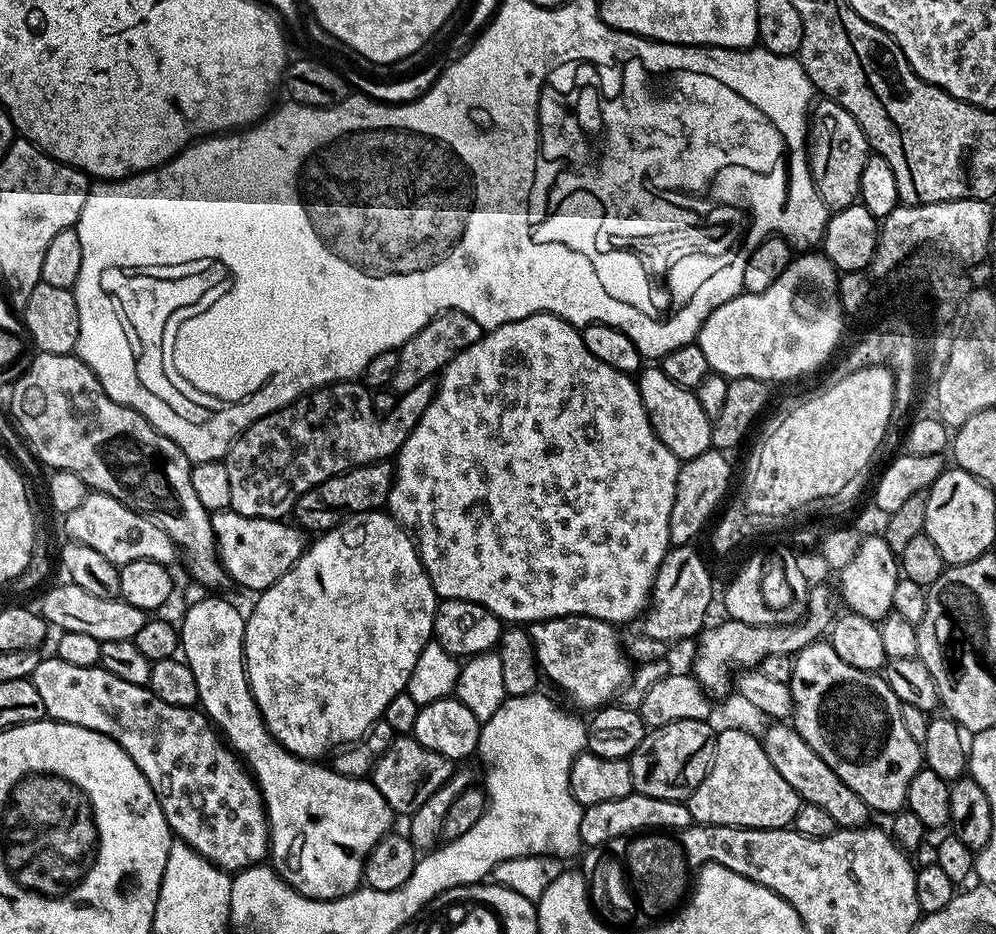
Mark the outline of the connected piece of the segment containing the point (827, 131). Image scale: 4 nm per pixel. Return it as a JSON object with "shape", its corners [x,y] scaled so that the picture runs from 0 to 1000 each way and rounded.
{"shape":[[[830,105],[824,106],[813,120],[811,135],[811,181],[825,216],[835,227],[860,217],[865,199],[865,182],[873,166],[871,149],[845,113]]]}

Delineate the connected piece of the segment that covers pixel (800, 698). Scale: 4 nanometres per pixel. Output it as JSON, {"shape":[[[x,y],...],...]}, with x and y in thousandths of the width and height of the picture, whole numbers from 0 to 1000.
{"shape":[[[820,687],[809,692],[804,698],[798,699],[795,709],[793,736],[797,755],[797,778],[799,785],[815,800],[817,807],[821,807],[821,812],[825,812],[825,816],[829,816],[829,820],[833,820],[833,824],[837,824],[841,829],[841,833],[845,833],[845,837],[849,837],[849,842],[853,842],[853,846],[857,846],[857,850],[861,850],[861,854],[865,854],[865,859],[869,859],[877,870],[892,869],[891,872],[899,872],[905,868],[912,859],[914,833],[918,833],[918,829],[926,820],[926,801],[925,798],[918,794],[918,790],[914,790],[914,786],[910,783],[910,773],[906,773],[904,748],[898,743],[898,739],[894,739],[894,734],[887,723],[870,719],[869,717],[861,717],[857,713],[853,713],[853,709],[845,709],[845,704],[841,704],[841,700],[837,700],[834,688]]]}

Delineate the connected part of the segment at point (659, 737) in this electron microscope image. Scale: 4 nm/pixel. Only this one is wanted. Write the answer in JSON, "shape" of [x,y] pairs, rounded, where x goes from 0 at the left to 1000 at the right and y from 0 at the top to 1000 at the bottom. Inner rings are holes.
{"shape":[[[686,771],[685,773],[673,773],[664,779],[654,781],[647,787],[645,794],[637,802],[635,808],[630,810],[636,845],[644,852],[690,858],[695,847],[705,837],[705,833],[709,833],[709,829],[717,816],[720,781],[714,779],[713,776],[711,771]]]}

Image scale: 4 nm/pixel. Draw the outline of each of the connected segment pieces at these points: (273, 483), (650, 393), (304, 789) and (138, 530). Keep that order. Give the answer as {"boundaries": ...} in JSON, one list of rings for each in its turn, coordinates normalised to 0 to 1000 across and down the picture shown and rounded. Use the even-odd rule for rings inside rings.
{"boundaries":[[[[432,406],[428,409],[420,409],[420,413],[416,413],[416,418],[405,421],[399,427],[396,439],[386,444],[377,441],[373,434],[373,420],[366,415],[361,409],[342,409],[339,411],[326,411],[323,415],[316,415],[314,420],[309,420],[305,424],[300,424],[295,430],[291,430],[287,435],[283,435],[279,439],[275,439],[271,443],[267,443],[263,448],[259,448],[252,454],[247,461],[234,471],[229,479],[229,487],[225,489],[224,495],[227,499],[227,509],[231,511],[231,537],[233,539],[232,547],[239,550],[247,550],[251,555],[271,555],[272,557],[285,557],[286,554],[296,545],[299,533],[303,529],[307,529],[307,525],[311,525],[315,520],[319,520],[319,516],[327,516],[327,512],[335,512],[344,505],[350,505],[352,501],[358,501],[364,497],[374,497],[377,493],[390,493],[397,489],[402,480],[408,473],[408,469],[412,469],[412,460],[416,460],[416,456],[420,456],[420,448],[424,448],[424,443],[428,443],[428,435],[432,435],[432,430],[438,421],[438,407]]],[[[661,392],[650,394],[648,393],[642,399],[639,412],[645,426],[645,435],[653,448],[653,456],[657,460],[659,470],[666,473],[669,482],[673,482],[673,486],[677,486],[680,493],[684,495],[693,490],[701,490],[701,486],[712,483],[715,480],[715,450],[709,443],[709,439],[705,439],[705,430],[701,430],[698,419],[673,409],[673,405],[669,405],[669,400]]],[[[209,636],[204,642],[197,647],[189,647],[187,653],[189,656],[185,660],[185,665],[180,665],[179,676],[181,679],[181,692],[183,695],[184,706],[189,708],[191,717],[195,717],[195,730],[199,730],[199,743],[201,744],[200,757],[206,767],[217,776],[222,788],[225,789],[230,801],[238,806],[242,814],[245,815],[250,827],[253,828],[257,840],[261,843],[261,847],[265,850],[265,866],[269,869],[269,894],[271,896],[271,924],[277,930],[282,942],[285,942],[294,953],[300,955],[302,959],[309,959],[313,964],[338,964],[341,959],[349,959],[352,955],[362,950],[365,941],[365,924],[371,914],[371,910],[376,910],[376,906],[395,890],[396,870],[394,864],[388,859],[388,854],[384,854],[384,850],[380,850],[380,846],[376,843],[372,834],[358,833],[355,831],[344,831],[338,827],[334,827],[332,821],[326,820],[324,817],[314,816],[312,814],[302,814],[296,809],[294,805],[289,805],[280,794],[271,786],[271,782],[267,777],[267,773],[263,769],[263,764],[259,760],[256,747],[253,746],[253,740],[249,733],[249,717],[245,713],[245,670],[247,667],[246,656],[240,655],[235,648],[229,642],[220,642],[220,637]]],[[[89,526],[82,542],[78,542],[78,546],[67,548],[63,557],[64,570],[69,579],[90,585],[90,589],[98,589],[98,593],[102,593],[102,597],[106,597],[111,604],[119,606],[127,602],[150,600],[173,606],[179,600],[178,585],[169,575],[167,567],[118,537],[118,533],[110,533],[110,529]]]]}

